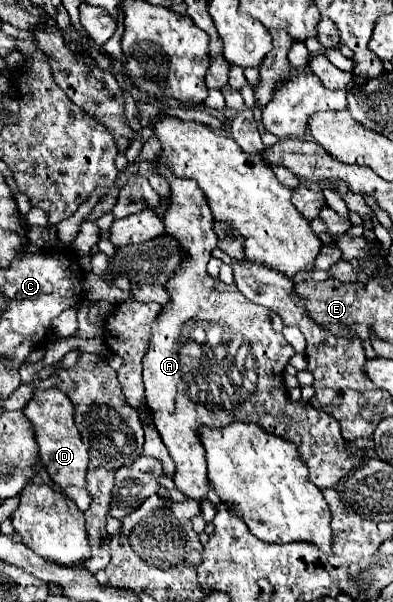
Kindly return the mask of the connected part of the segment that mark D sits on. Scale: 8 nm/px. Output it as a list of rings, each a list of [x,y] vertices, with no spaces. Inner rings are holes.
[[[48,388],[32,396],[32,400],[24,408],[26,418],[34,426],[36,442],[40,446],[40,456],[44,462],[44,468],[48,476],[52,478],[58,488],[68,488],[68,486],[86,486],[86,472],[88,472],[88,462],[90,454],[86,446],[82,444],[82,438],[78,434],[78,428],[74,424],[74,408],[70,406],[70,398],[62,394],[58,388]]]

